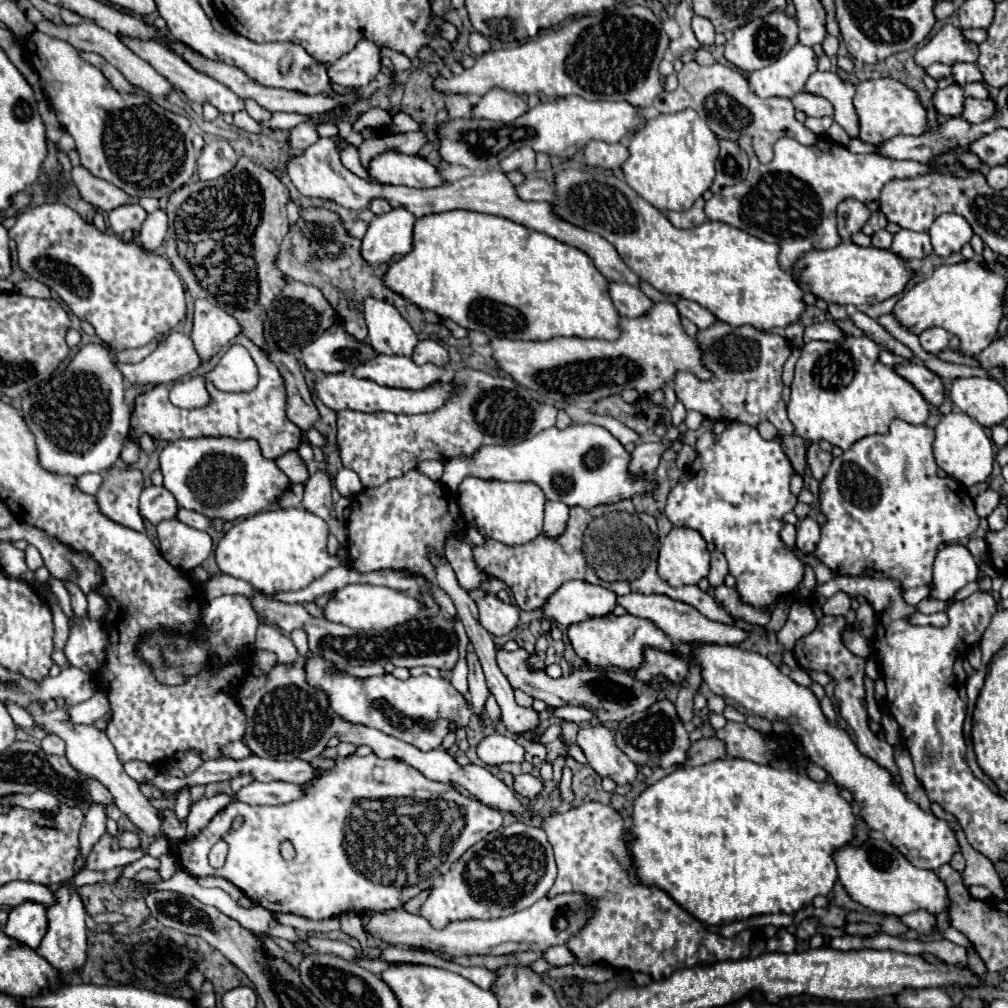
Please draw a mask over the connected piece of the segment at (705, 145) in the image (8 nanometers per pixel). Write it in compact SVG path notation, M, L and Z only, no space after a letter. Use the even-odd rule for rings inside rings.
M683 110L647 120L647 124L631 138L629 152L629 160L623 164L627 184L657 210L683 212L709 190L715 178L719 140L697 112Z

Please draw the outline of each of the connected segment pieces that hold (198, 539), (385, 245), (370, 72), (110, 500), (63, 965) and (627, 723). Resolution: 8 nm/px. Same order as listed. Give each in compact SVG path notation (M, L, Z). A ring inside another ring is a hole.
M161 520L157 532L163 558L181 570L193 570L199 566L213 548L207 532L179 524L179 520Z
M405 208L375 216L375 220L369 222L369 230L363 238L361 256L371 266L381 266L395 254L409 254L413 248L413 226L415 216L411 216L411 212Z
M361 40L349 54L329 66L327 74L333 84L345 88L367 86L381 70L379 48L369 40Z
M111 468L103 472L103 488L97 492L99 510L117 524L145 532L139 514L139 494L143 490L143 476L135 468Z
M59 884L59 888L53 892L53 896L55 896L55 904L49 906L49 910L47 910L49 930L47 930L45 938L41 940L41 946L37 948L37 954L41 954L51 966L55 966L61 972L63 980L69 982L71 972L77 972L85 964L85 950L87 950L85 920L87 920L87 914L85 914L81 896L79 896L75 886Z
M657 700L653 706L649 706L643 712L635 712L621 720L617 728L613 730L613 738L619 750L623 750L631 762L641 766L661 766L671 768L679 766L687 758L689 748L689 734L683 728L683 722L677 716L675 704L671 700Z

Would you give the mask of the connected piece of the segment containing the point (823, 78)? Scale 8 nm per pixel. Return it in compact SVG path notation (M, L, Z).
M815 72L809 76L805 92L827 98L835 108L835 114L833 114L835 122L841 124L851 138L859 136L857 112L853 108L855 86L849 80L841 78L835 72Z

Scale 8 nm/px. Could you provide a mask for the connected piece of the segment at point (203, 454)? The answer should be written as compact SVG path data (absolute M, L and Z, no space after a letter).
M183 438L169 442L159 452L159 460L165 478L163 486L175 496L177 504L221 522L233 522L275 506L291 484L275 460L267 460L261 454L261 448L253 438Z

